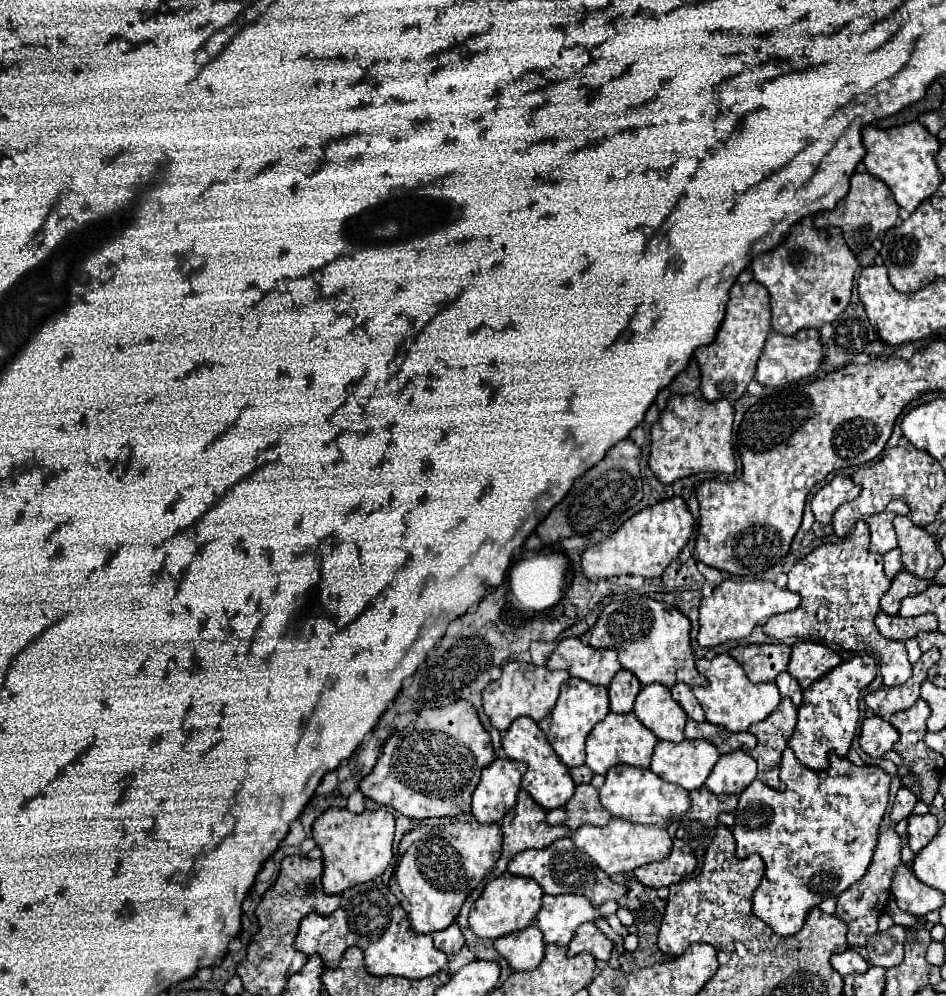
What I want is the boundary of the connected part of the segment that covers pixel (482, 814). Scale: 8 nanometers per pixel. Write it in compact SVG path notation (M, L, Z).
M495 759L489 767L485 767L473 793L473 817L481 823L501 823L505 813L517 803L525 771L525 763L515 763L511 759Z

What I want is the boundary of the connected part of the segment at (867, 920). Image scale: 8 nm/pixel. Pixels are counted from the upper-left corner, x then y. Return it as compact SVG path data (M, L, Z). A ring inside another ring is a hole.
M887 827L879 833L879 843L877 843L873 861L871 861L865 877L861 877L855 885L851 885L847 891L843 891L837 897L835 915L849 925L849 933L847 933L849 945L865 945L867 937L877 931L877 919L885 911L891 881L893 881L893 875L895 875L899 863L901 863L901 837L897 835L897 831L893 827Z

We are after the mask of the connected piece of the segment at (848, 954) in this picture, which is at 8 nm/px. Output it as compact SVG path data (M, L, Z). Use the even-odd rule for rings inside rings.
M855 947L845 949L843 953L831 955L831 965L839 971L839 975L849 975L849 973L865 973L869 969L869 963L857 953Z

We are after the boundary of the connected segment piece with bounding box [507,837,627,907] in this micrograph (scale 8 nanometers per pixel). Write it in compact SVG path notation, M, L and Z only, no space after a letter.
M563 837L555 843L551 843L545 849L527 849L521 851L513 857L513 861L507 867L509 873L519 875L519 877L531 877L535 879L541 889L549 895L563 895L563 893L571 893L571 895L583 895L587 897L593 907L601 907L607 901L617 901L625 895L627 887L625 885L617 885L613 883L599 867L597 863L585 853L579 851L573 841L569 837Z

